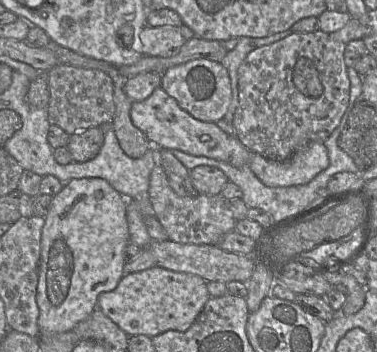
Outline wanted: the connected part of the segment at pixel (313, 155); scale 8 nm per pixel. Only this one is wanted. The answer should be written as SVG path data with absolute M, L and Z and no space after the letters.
M312 142L286 161L276 161L253 153L250 169L269 187L302 185L311 181L329 166L327 148L323 142Z

